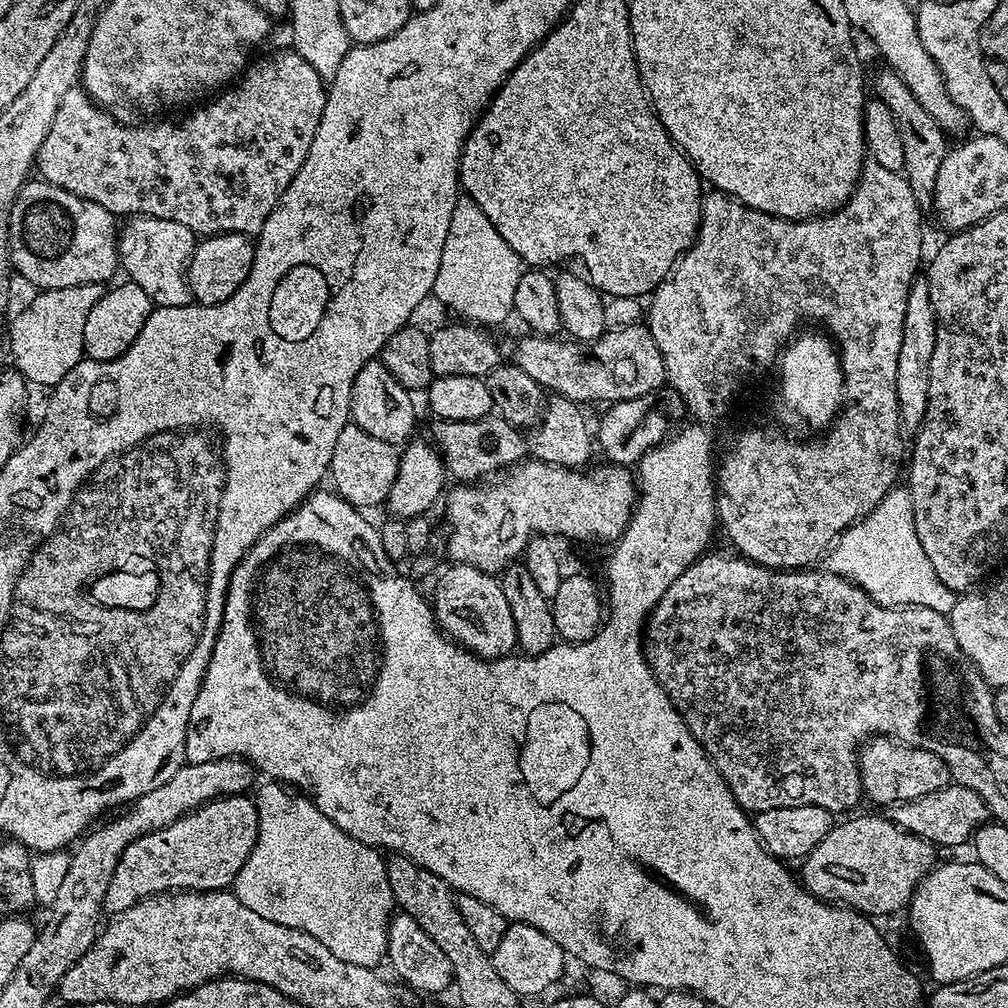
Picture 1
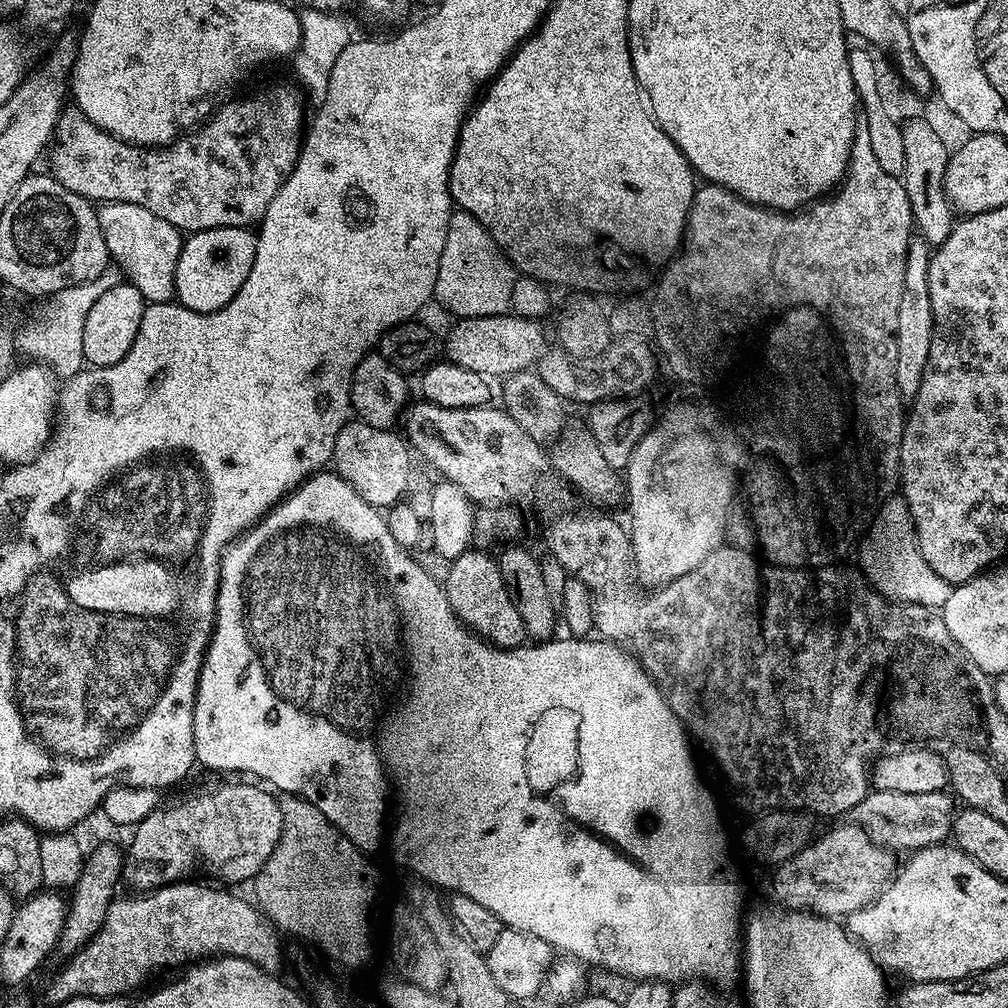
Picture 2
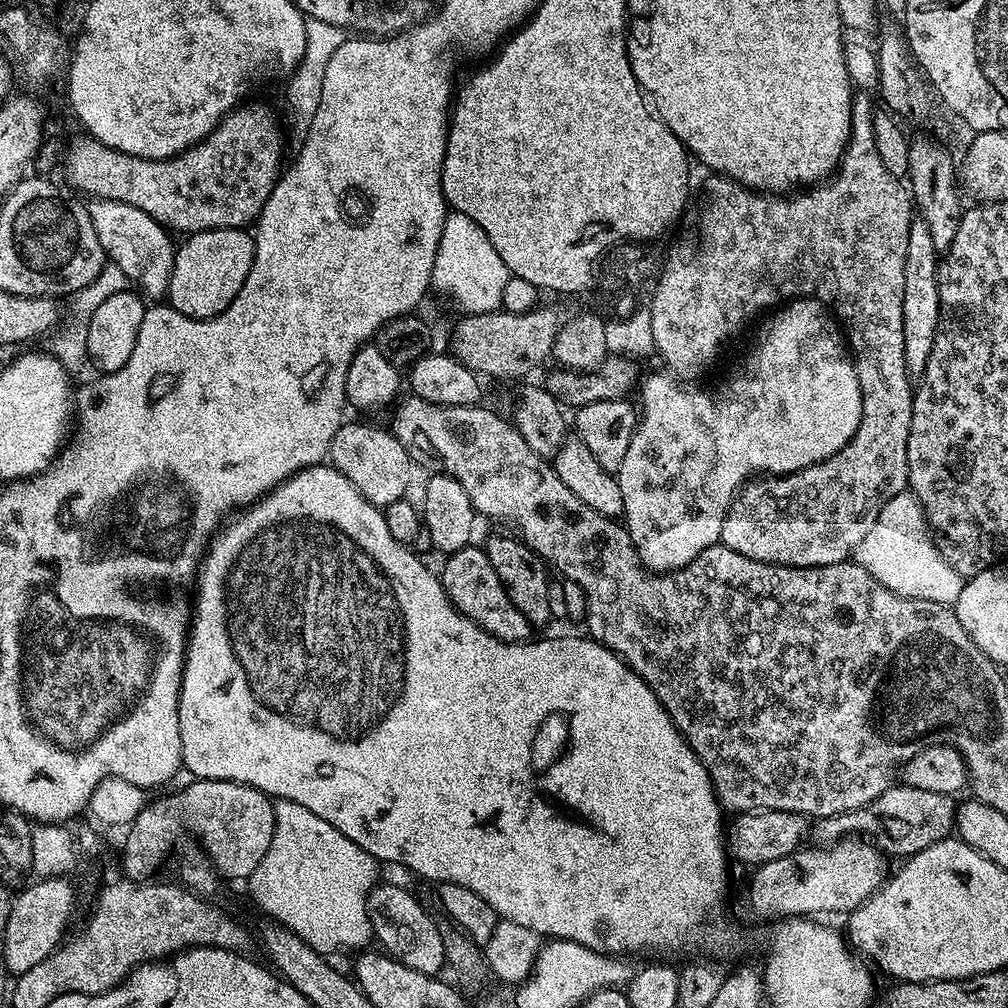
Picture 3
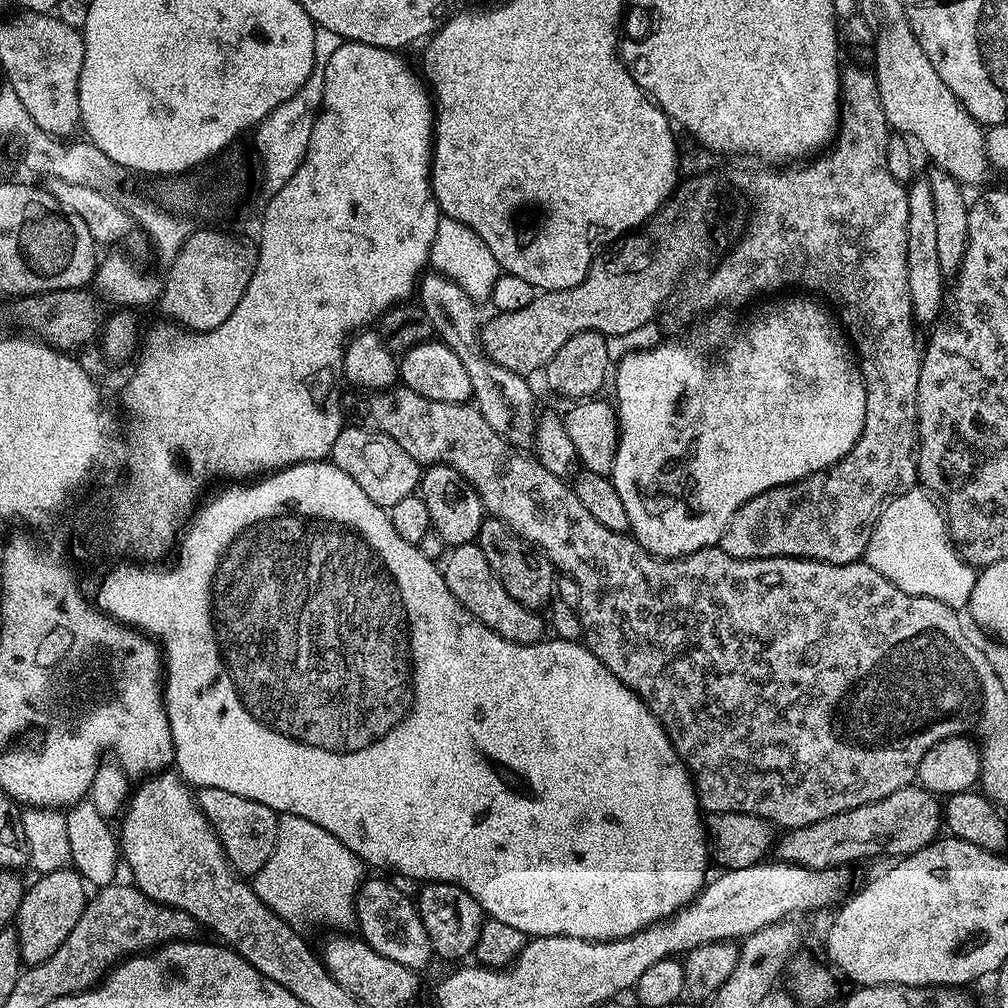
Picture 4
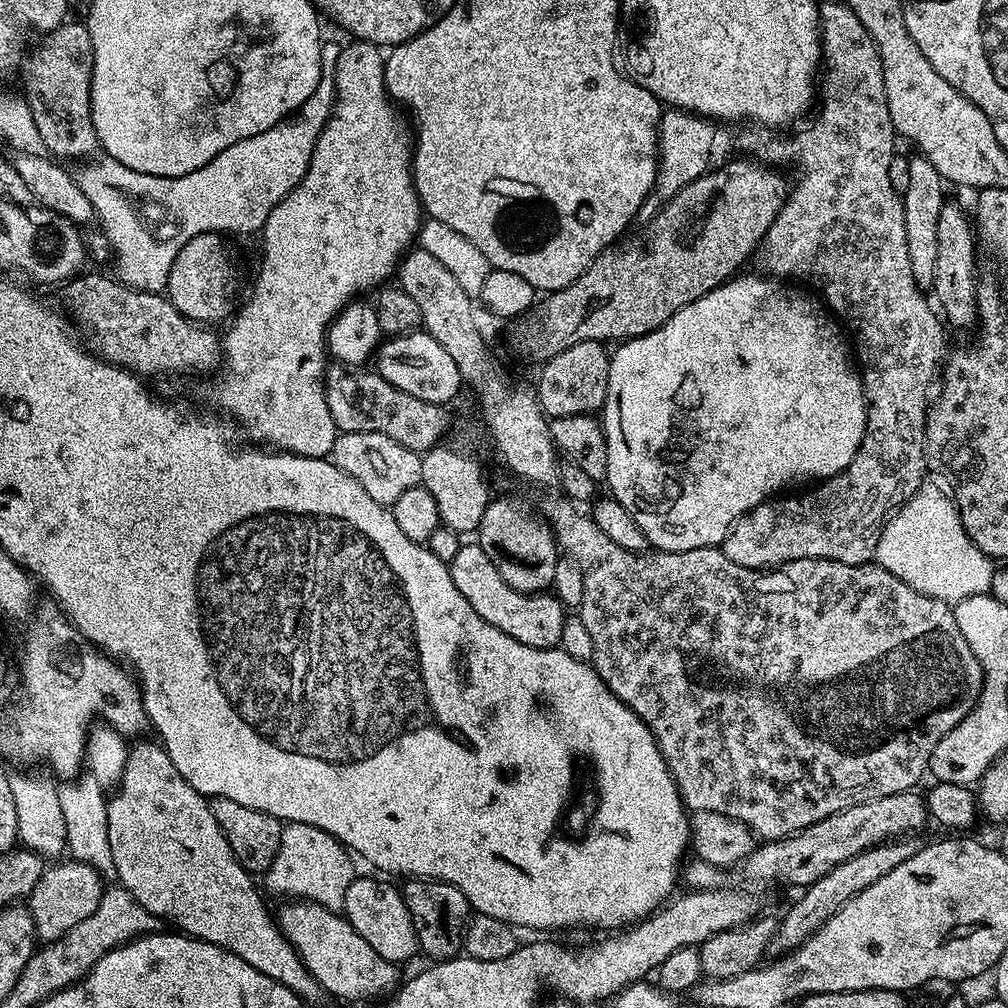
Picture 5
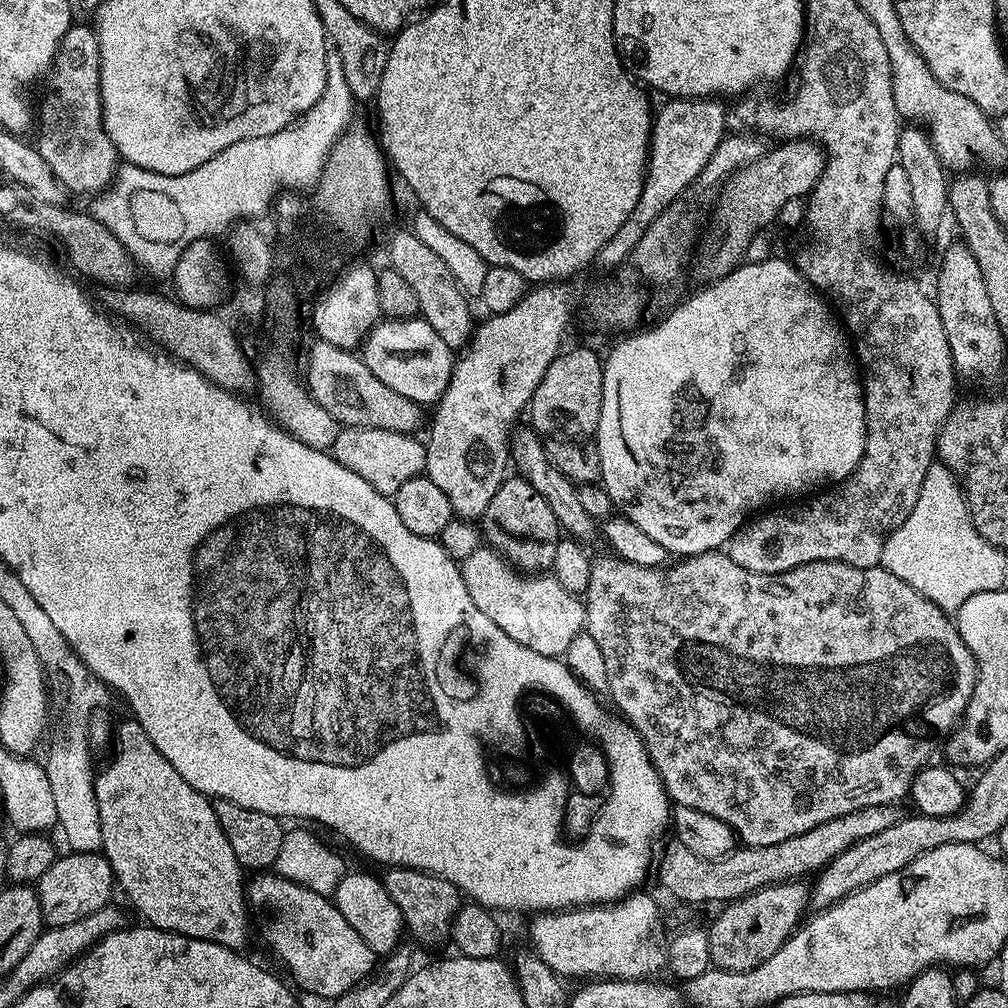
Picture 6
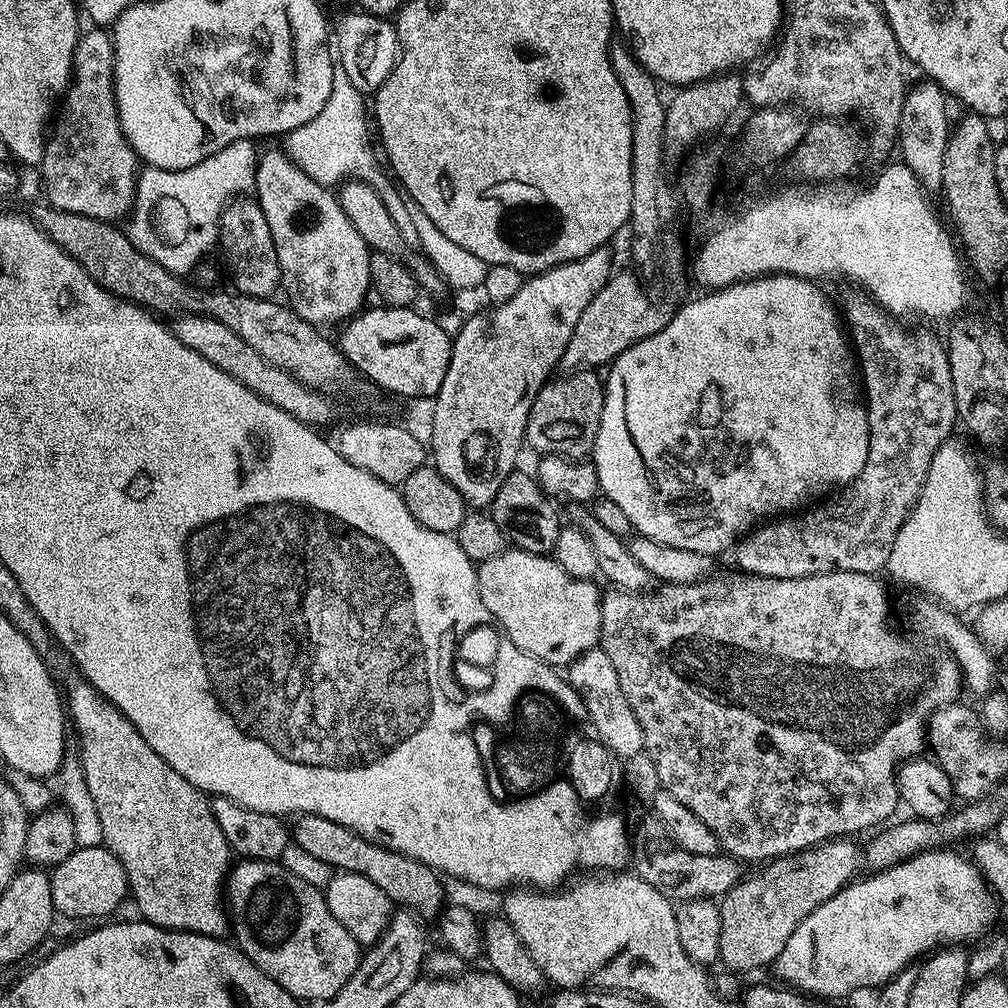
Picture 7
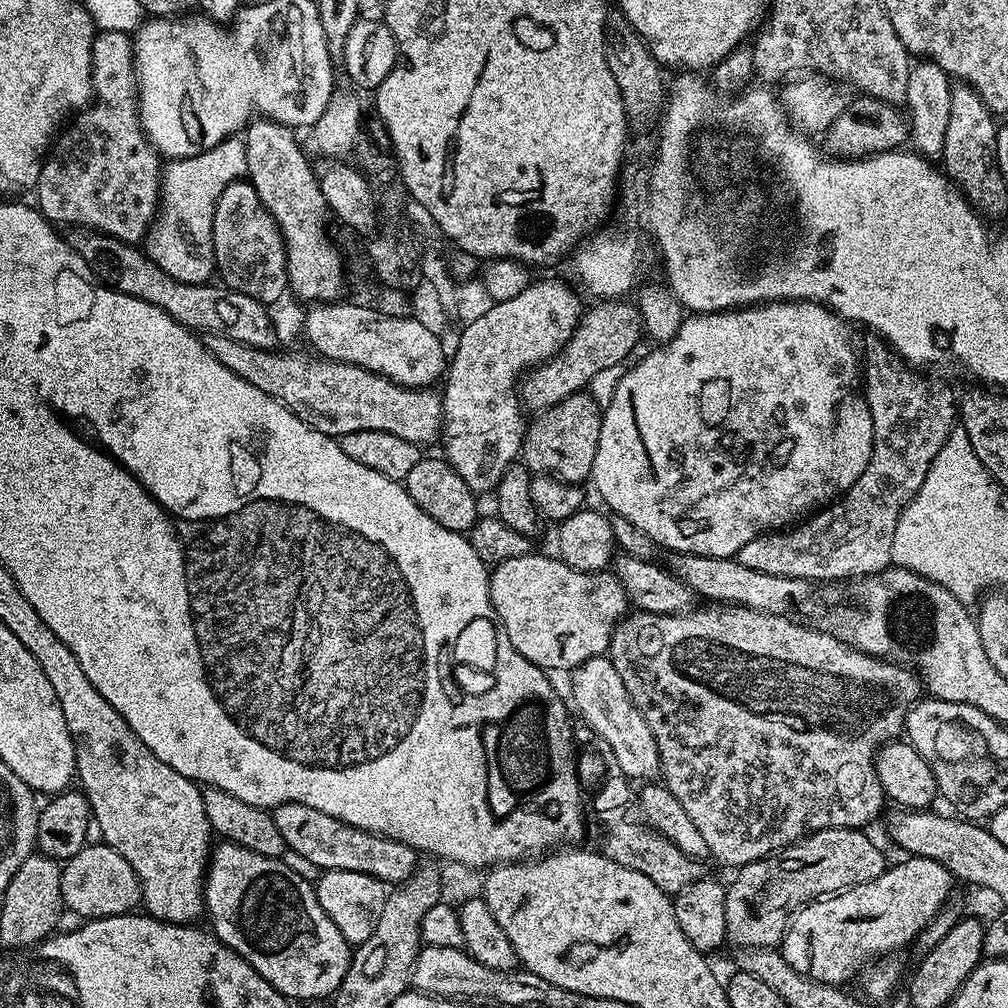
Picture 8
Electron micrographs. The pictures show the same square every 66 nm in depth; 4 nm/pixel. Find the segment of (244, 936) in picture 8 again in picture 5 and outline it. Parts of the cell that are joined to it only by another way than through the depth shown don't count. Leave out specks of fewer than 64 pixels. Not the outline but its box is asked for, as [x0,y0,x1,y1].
[275,899,402,1000]

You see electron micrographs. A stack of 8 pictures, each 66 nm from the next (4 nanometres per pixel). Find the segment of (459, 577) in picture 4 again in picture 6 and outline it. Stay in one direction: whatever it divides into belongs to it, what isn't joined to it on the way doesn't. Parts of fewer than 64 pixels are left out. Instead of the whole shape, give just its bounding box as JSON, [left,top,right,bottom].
[459,546,586,657]

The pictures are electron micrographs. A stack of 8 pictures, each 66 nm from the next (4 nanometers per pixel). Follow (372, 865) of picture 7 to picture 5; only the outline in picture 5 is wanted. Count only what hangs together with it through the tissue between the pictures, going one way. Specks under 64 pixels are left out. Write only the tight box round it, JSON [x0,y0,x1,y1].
[402,878,470,962]

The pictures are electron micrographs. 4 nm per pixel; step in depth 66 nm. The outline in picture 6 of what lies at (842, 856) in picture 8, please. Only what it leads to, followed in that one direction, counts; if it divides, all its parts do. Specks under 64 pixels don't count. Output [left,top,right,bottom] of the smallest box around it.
[706,882,810,974]

